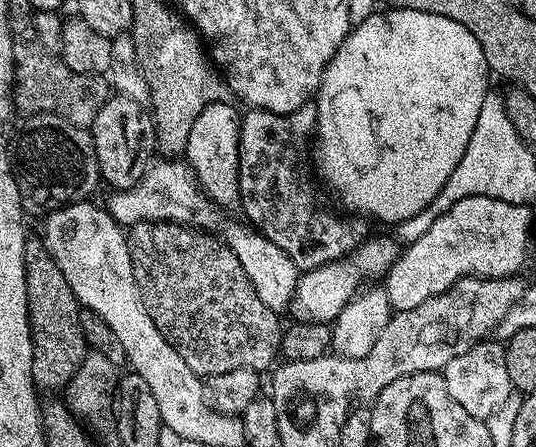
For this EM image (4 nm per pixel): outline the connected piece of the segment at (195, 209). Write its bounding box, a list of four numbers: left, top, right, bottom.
[108,158,300,310]

